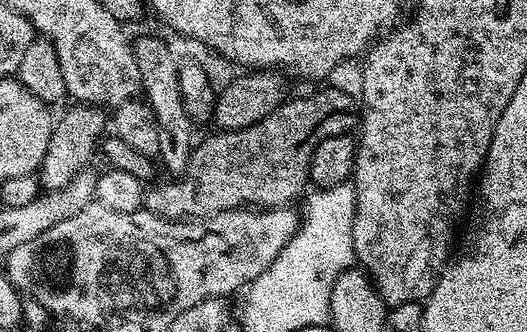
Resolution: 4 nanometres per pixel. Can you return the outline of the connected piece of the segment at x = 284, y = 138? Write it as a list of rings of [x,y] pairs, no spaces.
[[[323,88],[320,92],[311,92],[308,96],[299,96],[296,100],[284,99],[278,108],[253,126],[245,126],[236,132],[216,131],[216,136],[201,139],[191,150],[188,166],[172,184],[163,184],[160,188],[148,187],[143,193],[143,208],[146,211],[166,216],[171,220],[202,218],[215,216],[218,212],[227,212],[230,208],[242,206],[264,206],[275,208],[287,206],[309,180],[313,150],[325,138],[341,136],[352,131],[351,127],[361,120],[361,108],[356,100],[339,88]]]

